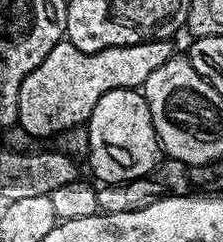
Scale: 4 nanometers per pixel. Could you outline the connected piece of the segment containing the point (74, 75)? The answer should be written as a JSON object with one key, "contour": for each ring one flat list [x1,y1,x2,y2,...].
{"contour":[[69,40,58,41,25,83,21,83,18,125,25,127,29,135,50,139,57,133,86,123,101,95,118,89,139,89,161,63,173,56,171,44,170,40,142,41,136,45,86,53,77,51]]}

